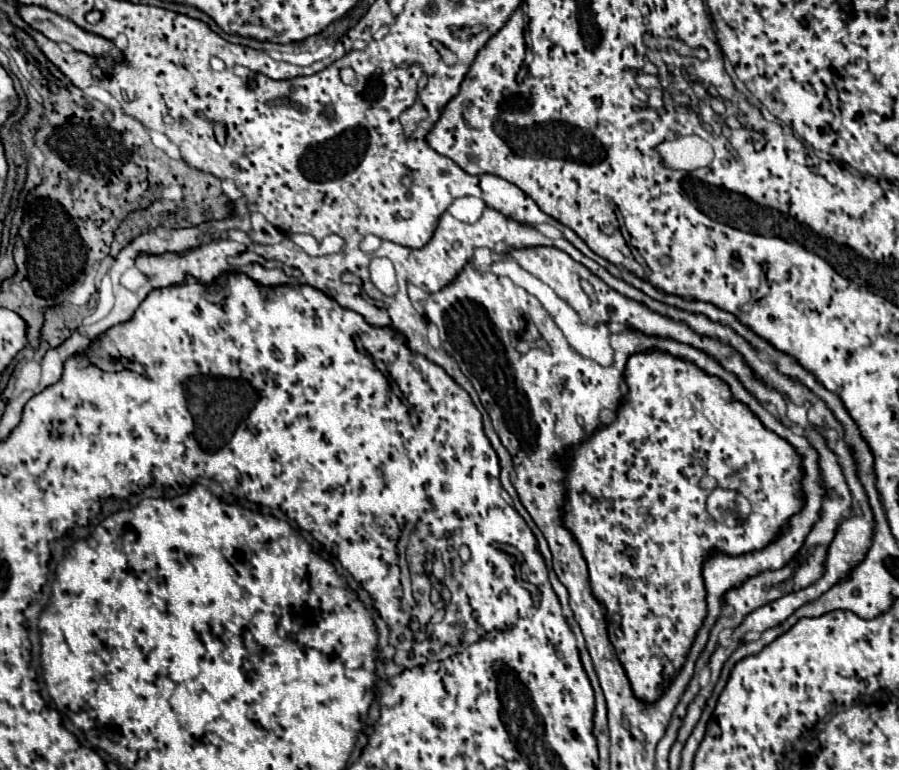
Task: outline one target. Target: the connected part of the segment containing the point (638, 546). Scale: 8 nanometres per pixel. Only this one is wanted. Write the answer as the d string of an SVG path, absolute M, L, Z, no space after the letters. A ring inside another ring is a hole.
M661 351L635 353L627 359L627 369L623 371L623 377L625 377L627 393L623 395L623 401L617 409L615 421L605 425L605 427L599 427L591 437L587 437L587 441L581 441L579 445L567 449L563 459L559 459L561 463L565 459L569 459L569 463L565 463L567 491L565 491L565 501L563 501L561 511L563 511L565 529L571 531L577 545L581 547L583 559L587 561L593 597L605 607L607 623L611 623L609 625L609 637L611 637L611 643L615 645L615 653L619 657L619 663L623 665L627 679L631 681L631 689L633 689L635 697L639 697L639 701L655 703L663 695L663 689L669 683L669 675L677 675L679 669L683 667L683 661L687 659L687 649L691 649L691 641L695 641L695 633L699 631L699 625L703 625L703 613L707 613L707 601L703 601L703 597L707 597L707 591L703 589L701 571L703 571L703 561L707 559L707 553L715 553L715 549L719 549L719 553L731 553L731 555L753 553L755 549L763 549L763 545L767 545L767 541L775 541L775 533L779 533L779 529L783 529L783 525L787 525L787 517L791 517L791 513L799 513L799 505L803 505L803 501L801 501L801 497L803 497L803 493L801 493L803 467L801 467L801 457L791 443L781 439L777 433L769 431L759 421L759 417L755 417L751 413L751 409L747 405L737 401L733 397L731 389L727 387L727 383L723 383L719 377L705 373L695 363L673 357L669 353L661 353ZM703 475L713 477L717 481L717 487L739 491L749 499L753 511L743 525L737 525L731 529L727 525L715 523L709 517L709 513L705 509L705 501L707 501L711 491L699 487L699 479ZM639 507L649 507L649 519L647 519L647 515L643 517L637 513Z

